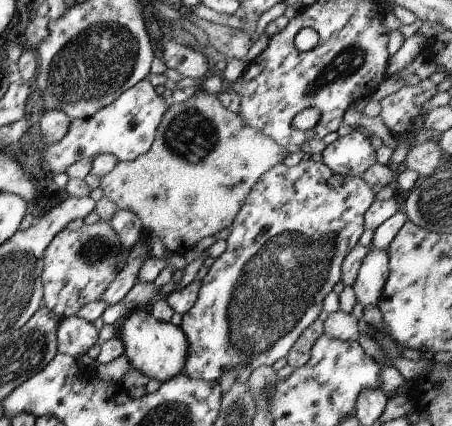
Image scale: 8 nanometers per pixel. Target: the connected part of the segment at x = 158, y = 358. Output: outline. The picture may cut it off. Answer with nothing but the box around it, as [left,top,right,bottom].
[116,306,188,383]

